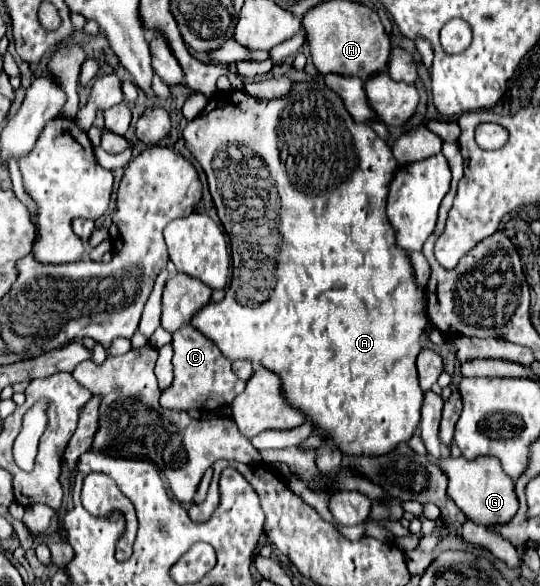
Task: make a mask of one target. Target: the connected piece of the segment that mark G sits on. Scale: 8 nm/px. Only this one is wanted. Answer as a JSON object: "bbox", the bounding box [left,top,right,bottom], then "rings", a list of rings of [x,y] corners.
{"bbox":[443,457,519,527],"rings":[[[445,457],[443,459],[443,471],[449,479],[447,493],[457,503],[457,507],[465,513],[467,519],[471,519],[477,525],[489,527],[491,523],[507,523],[519,509],[517,493],[515,493],[515,481],[505,475],[501,463],[493,457],[479,457],[475,461],[467,461],[465,457]]]}

